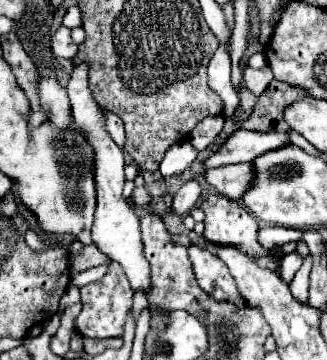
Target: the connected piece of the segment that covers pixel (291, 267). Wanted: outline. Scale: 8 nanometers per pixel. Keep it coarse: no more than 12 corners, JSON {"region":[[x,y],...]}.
{"region":[[296,252],[280,260],[280,278],[290,284],[302,258]]}

